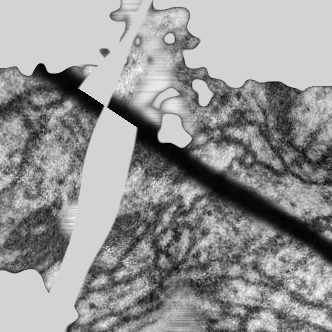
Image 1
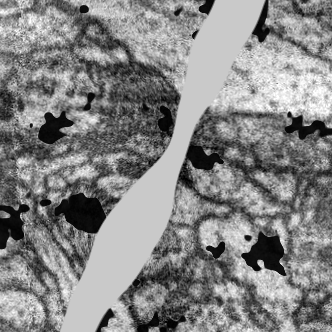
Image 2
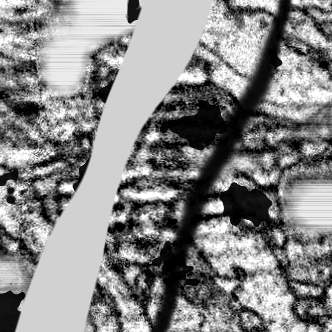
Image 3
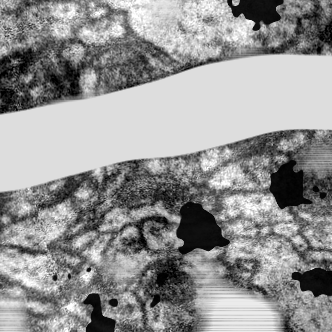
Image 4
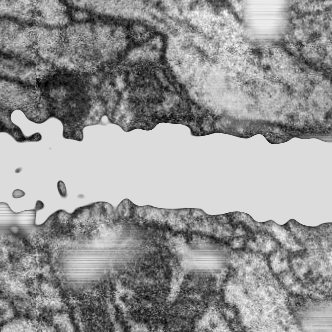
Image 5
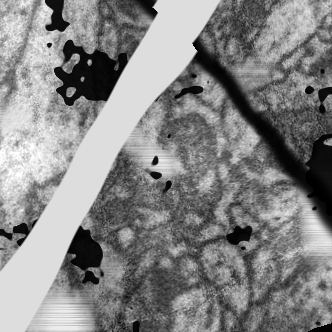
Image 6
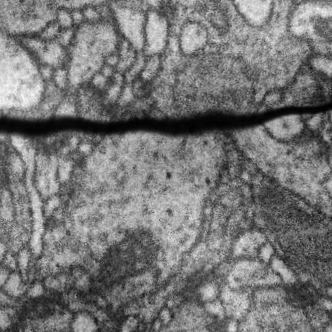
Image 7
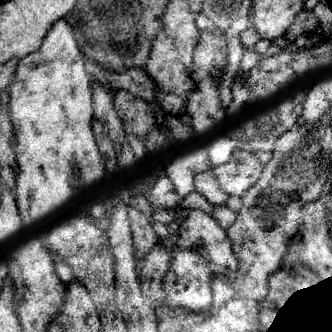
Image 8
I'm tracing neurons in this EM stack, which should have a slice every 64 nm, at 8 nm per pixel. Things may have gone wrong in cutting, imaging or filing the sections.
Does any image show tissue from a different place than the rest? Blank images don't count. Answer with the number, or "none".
7

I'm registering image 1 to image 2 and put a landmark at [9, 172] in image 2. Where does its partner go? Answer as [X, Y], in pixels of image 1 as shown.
[119, 272]

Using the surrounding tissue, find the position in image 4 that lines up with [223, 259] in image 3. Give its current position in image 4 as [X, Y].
[237, 260]

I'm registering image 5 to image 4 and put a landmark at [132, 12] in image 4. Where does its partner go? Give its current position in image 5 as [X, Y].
[166, 43]

